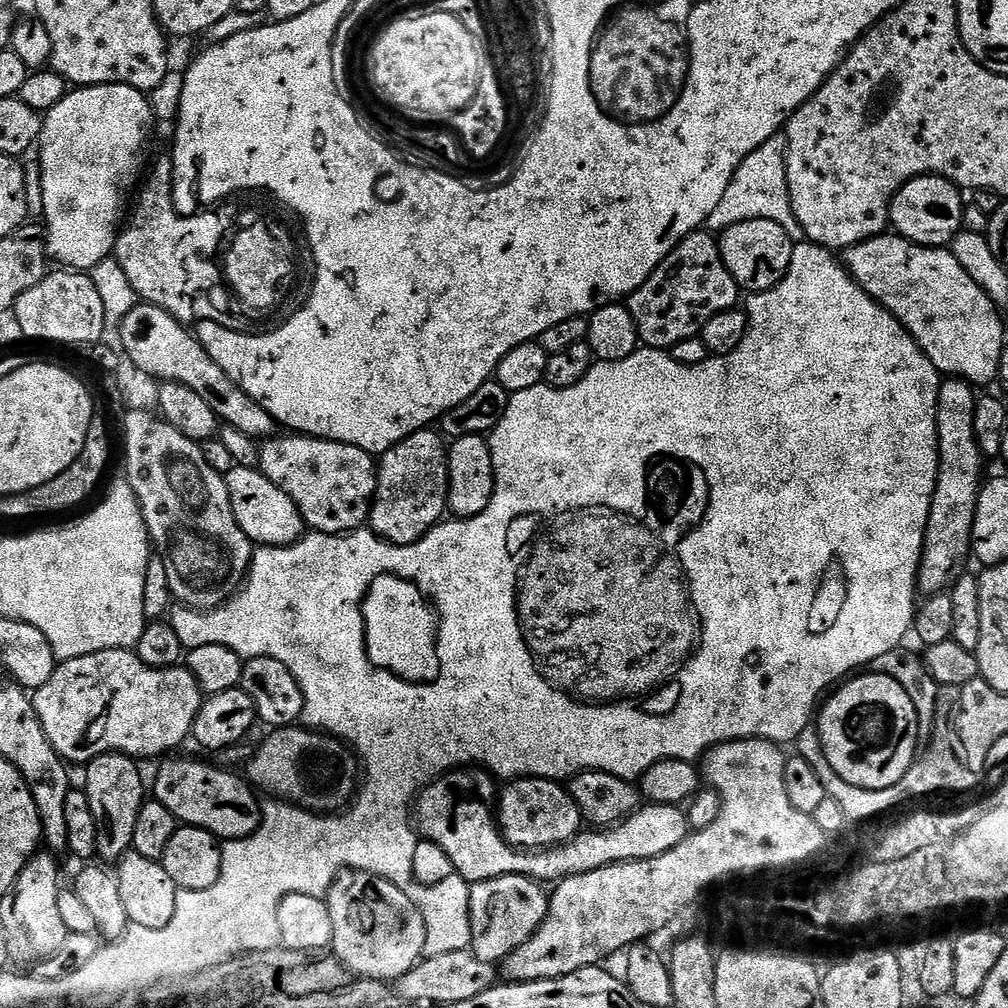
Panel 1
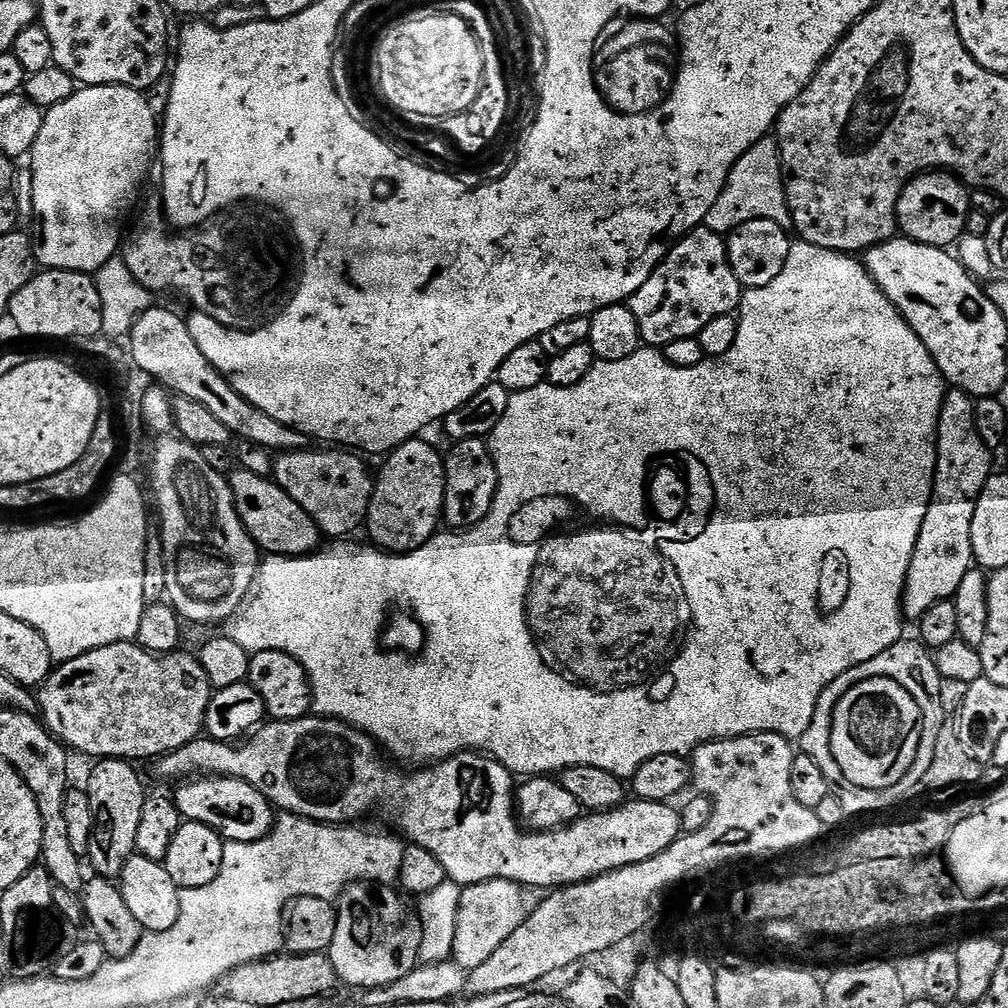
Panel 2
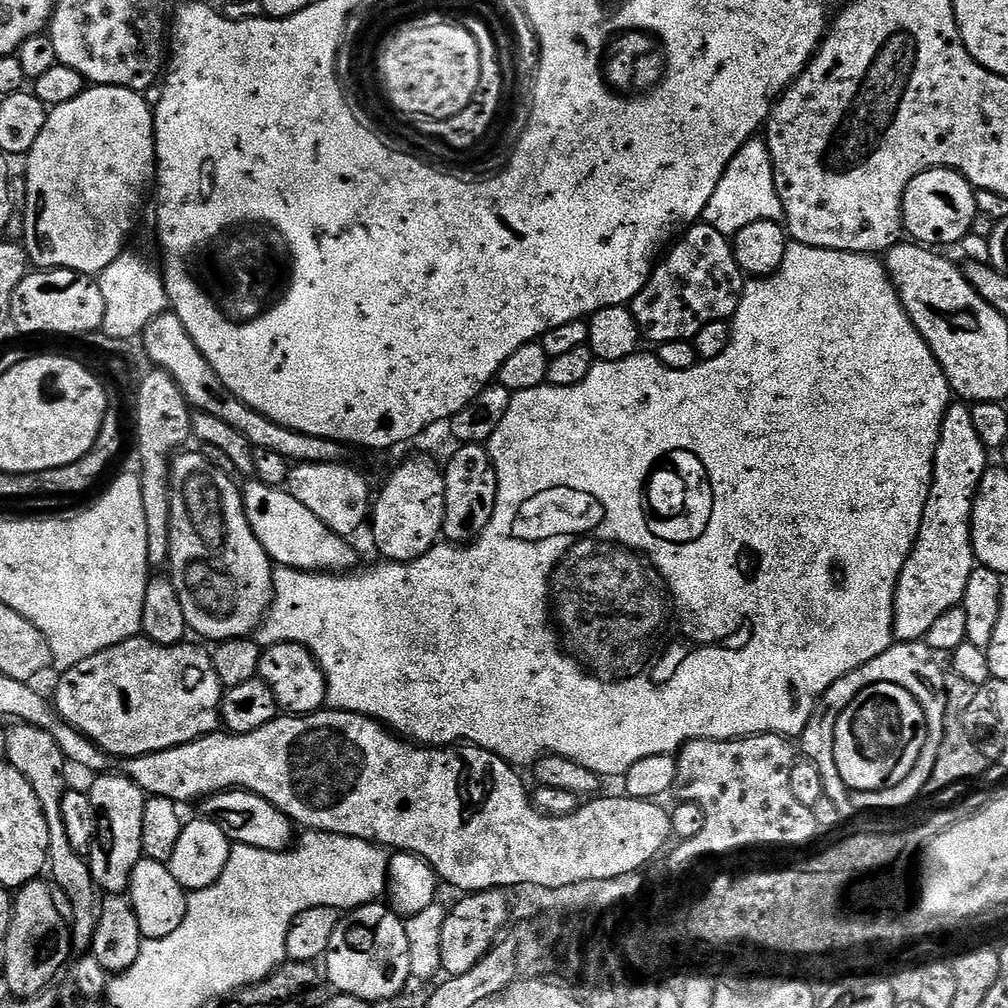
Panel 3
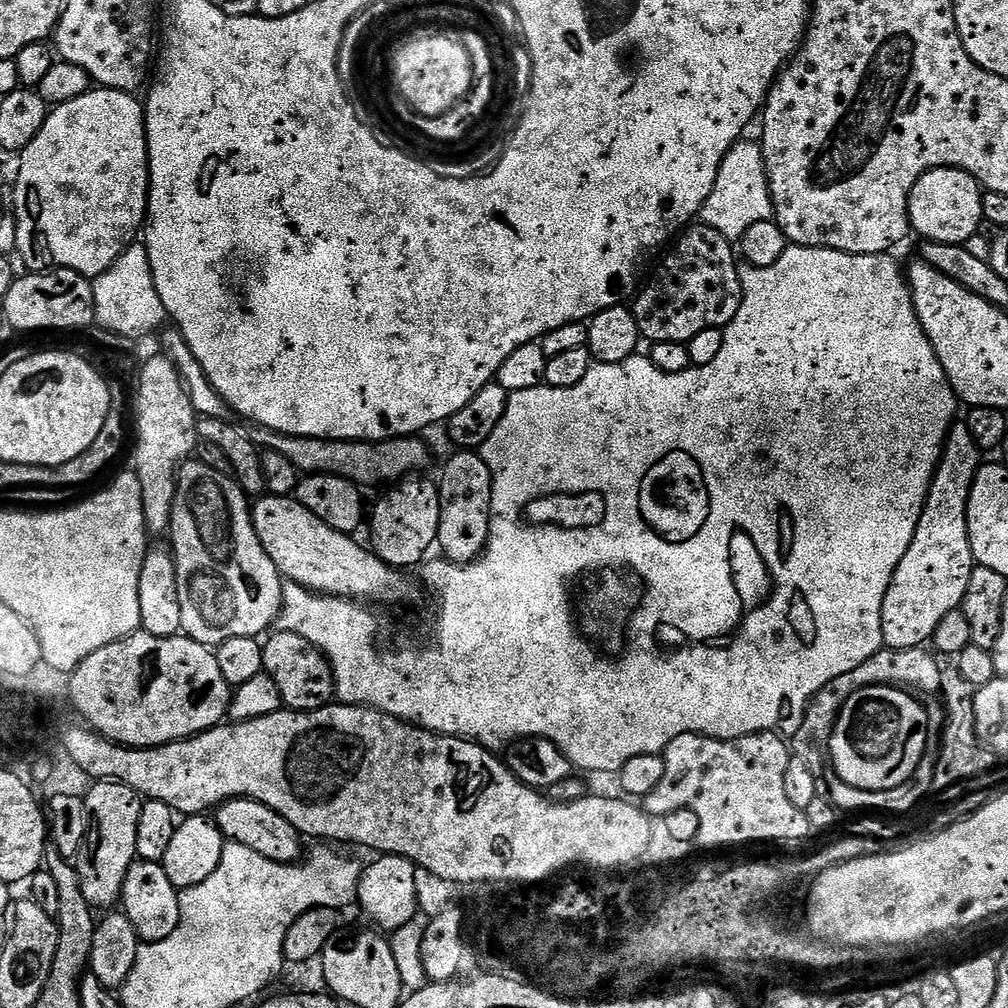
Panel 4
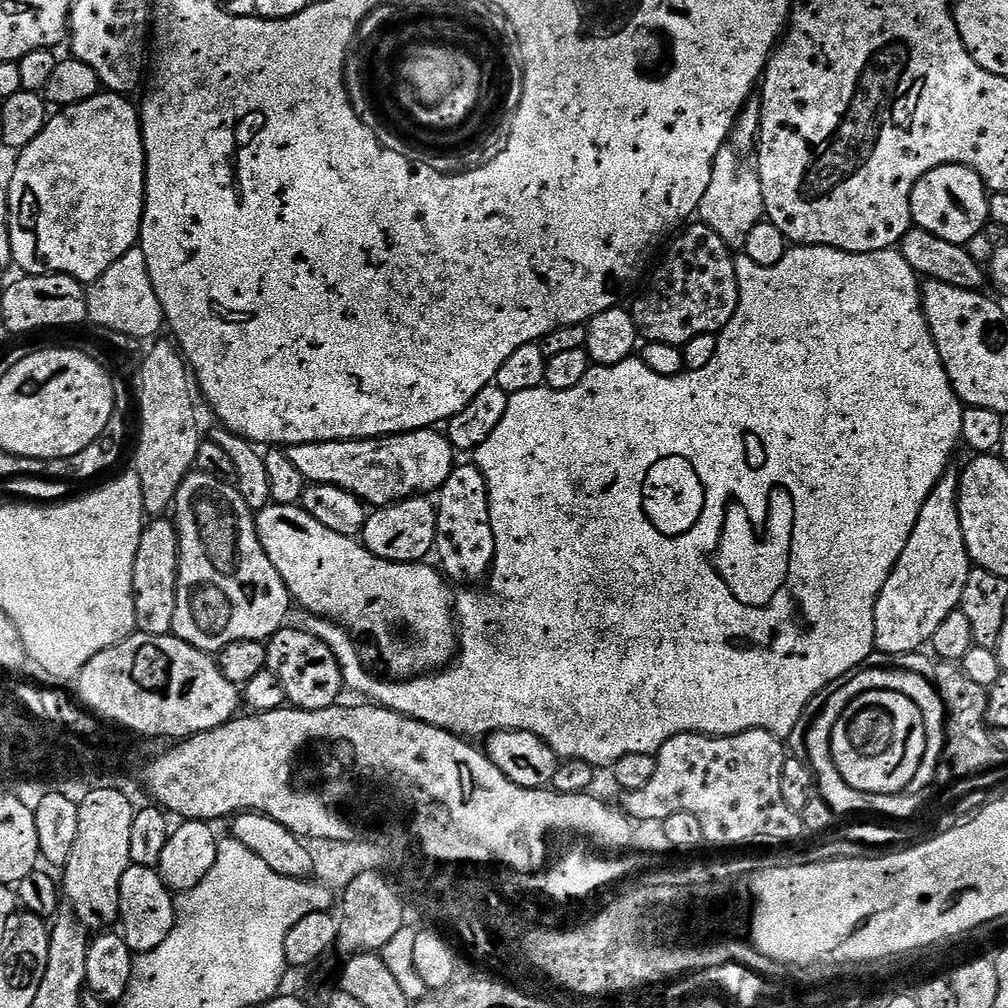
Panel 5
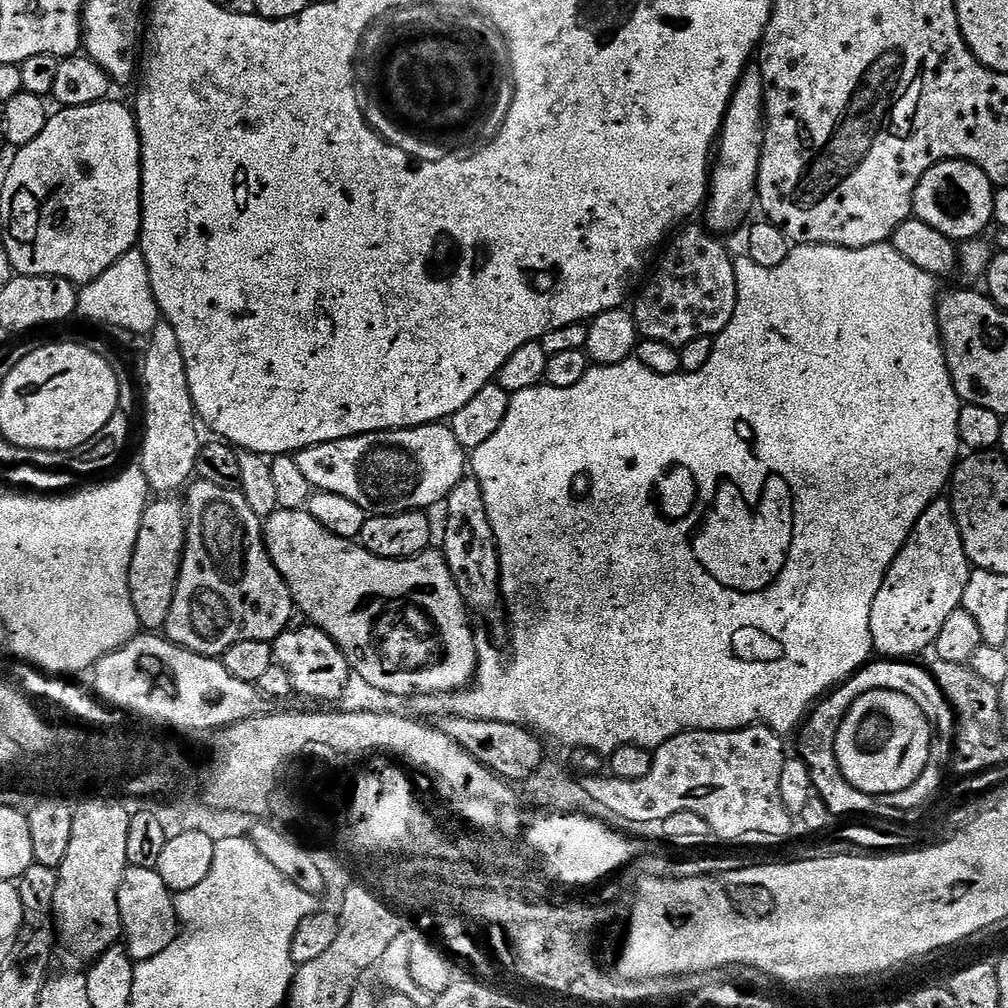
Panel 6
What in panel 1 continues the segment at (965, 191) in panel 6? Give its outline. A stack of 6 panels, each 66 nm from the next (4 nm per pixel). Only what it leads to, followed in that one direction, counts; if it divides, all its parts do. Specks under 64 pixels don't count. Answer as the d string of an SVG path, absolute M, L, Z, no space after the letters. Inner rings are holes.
M915 176L900 188L900 193L892 199L890 209L890 224L899 235L911 244L920 244L923 248L942 248L951 245L956 235L961 235L964 226L964 209L966 200L962 197L961 189L953 184L946 176Z

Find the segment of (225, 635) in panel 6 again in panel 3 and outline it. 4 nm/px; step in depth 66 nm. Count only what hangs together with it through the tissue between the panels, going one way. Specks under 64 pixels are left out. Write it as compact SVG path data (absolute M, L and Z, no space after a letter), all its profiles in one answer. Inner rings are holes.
M188 451L173 455L168 470L170 550L166 568L193 633L211 642L248 638L272 604L274 565L246 518L237 481L214 470L199 451Z

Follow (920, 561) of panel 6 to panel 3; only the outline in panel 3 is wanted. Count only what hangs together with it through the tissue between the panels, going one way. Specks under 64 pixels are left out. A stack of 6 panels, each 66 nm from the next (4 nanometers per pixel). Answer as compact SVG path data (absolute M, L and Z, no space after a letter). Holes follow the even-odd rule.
M964 402L955 403L948 404L942 418L942 430L934 454L930 498L926 498L926 510L922 514L922 526L918 530L916 544L912 547L912 553L908 555L906 566L898 578L892 627L892 635L897 641L923 641L931 624L941 614L946 614L946 610L951 608L961 607L966 594L966 582L970 582L970 574L978 566L972 549L972 507L976 501L976 491L980 489L982 478L990 467L990 452L984 447L982 438L978 438L971 407Z

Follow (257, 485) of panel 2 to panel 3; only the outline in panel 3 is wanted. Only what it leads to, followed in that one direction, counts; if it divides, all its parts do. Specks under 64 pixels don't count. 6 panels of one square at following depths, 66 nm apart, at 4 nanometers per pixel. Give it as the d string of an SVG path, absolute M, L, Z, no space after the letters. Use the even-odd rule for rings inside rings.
M259 482L243 485L244 513L266 554L273 565L281 568L296 568L299 572L343 573L357 567L356 552L349 541L338 533L330 531L326 522L306 510L284 488L271 488Z

